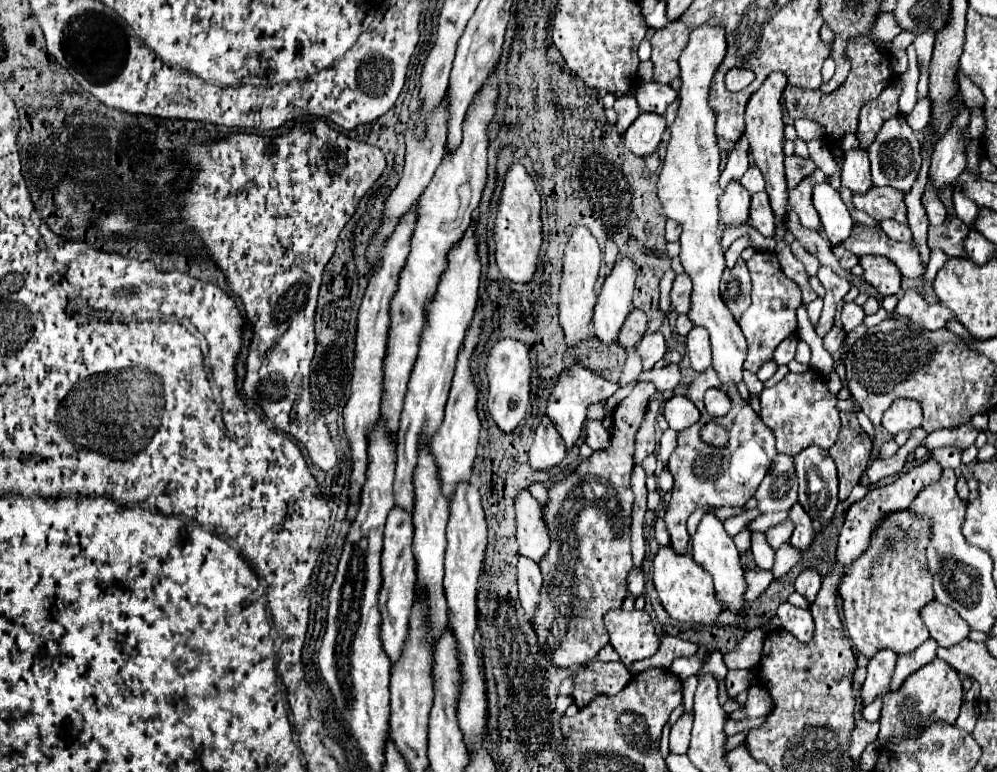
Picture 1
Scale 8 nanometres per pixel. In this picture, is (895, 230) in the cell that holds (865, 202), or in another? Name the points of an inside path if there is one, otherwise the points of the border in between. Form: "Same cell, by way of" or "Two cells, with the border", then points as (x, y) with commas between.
Two cells, with the border (879, 223), (882, 223), (884, 220), (887, 219), (892, 219), (901, 222), (902, 224), (907, 223)

